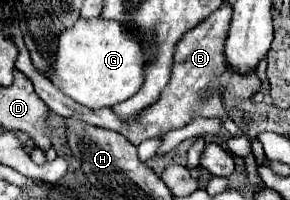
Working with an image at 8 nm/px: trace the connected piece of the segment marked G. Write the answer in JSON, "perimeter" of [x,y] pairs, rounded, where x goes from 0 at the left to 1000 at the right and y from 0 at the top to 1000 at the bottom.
{"perimeter":[[[352,85],[324,95],[276,95],[248,145],[228,145],[207,175],[200,205],[200,265],[193,305],[179,315],[179,375],[193,445],[207,445],[221,475],[248,485],[262,515],[310,535],[310,545],[345,545],[345,535],[393,535],[434,495],[448,495],[476,445],[490,435],[490,365],[497,365],[503,305],[490,285],[490,225],[476,225],[476,185],[448,185],[407,105],[359,105]]]}

